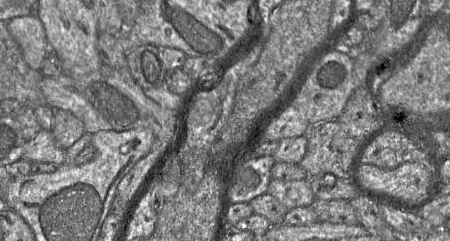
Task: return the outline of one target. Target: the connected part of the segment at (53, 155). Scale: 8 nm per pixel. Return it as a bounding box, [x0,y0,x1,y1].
[21,129,65,166]

